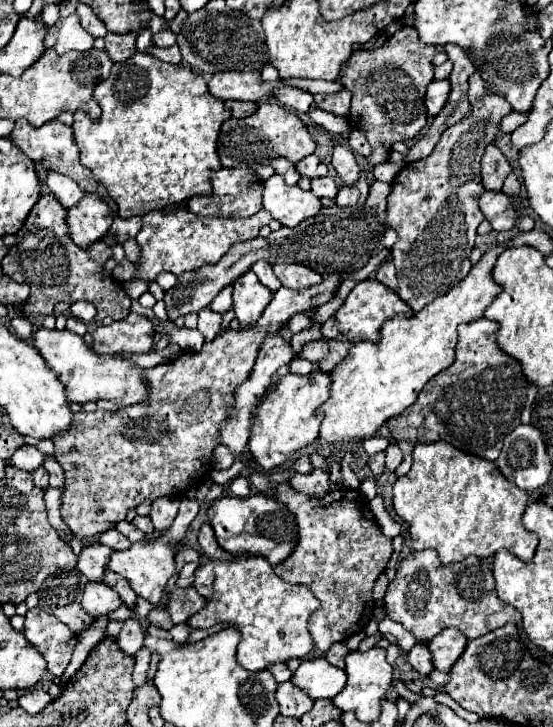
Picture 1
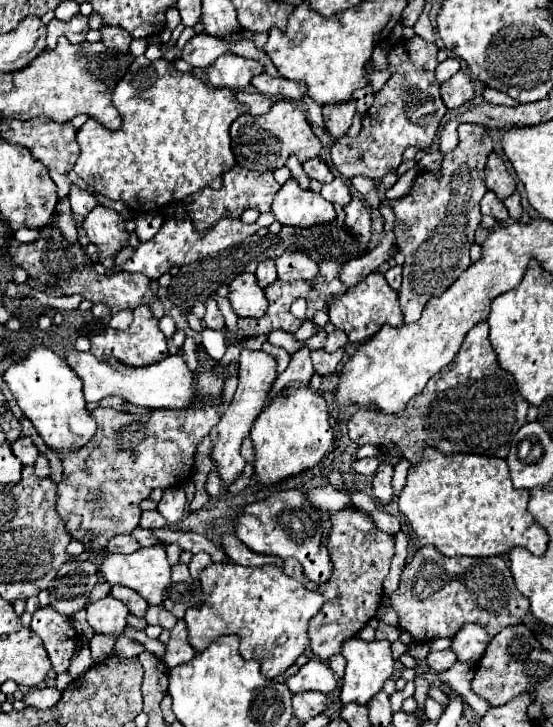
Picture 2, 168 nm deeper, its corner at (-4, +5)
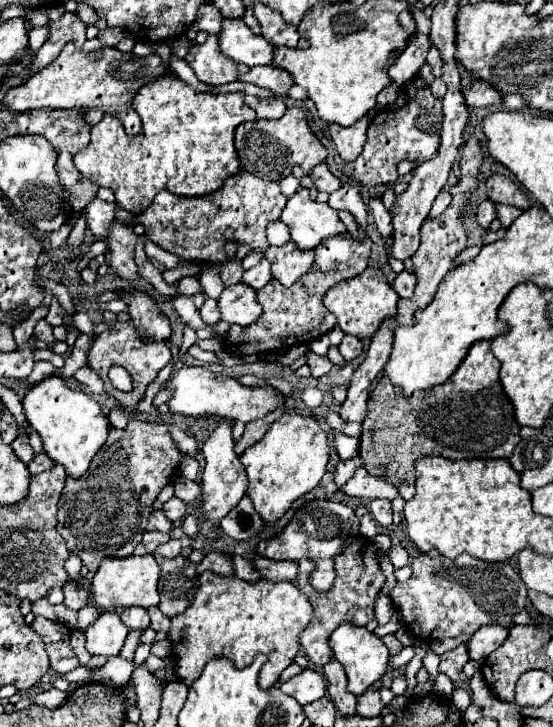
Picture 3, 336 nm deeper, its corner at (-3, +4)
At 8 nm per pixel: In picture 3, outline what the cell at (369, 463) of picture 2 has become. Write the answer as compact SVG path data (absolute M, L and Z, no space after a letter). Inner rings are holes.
M353 457L353 459L347 459L347 461L339 461L339 465L337 465L335 473L333 473L333 481L335 481L335 485L339 489L353 477L355 467L361 467L361 459L359 457Z

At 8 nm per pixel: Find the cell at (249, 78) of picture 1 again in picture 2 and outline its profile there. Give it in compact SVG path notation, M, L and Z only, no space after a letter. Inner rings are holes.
M232 52L222 54L208 68L208 80L216 88L252 90L252 78L264 74L264 66L258 60L248 60Z

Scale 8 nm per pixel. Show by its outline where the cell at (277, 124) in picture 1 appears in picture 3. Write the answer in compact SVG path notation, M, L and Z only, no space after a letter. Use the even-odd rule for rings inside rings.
M291 107L287 109L287 115L283 119L275 121L249 121L241 123L235 131L235 147L239 153L241 169L265 179L265 181L281 181L283 177L291 175L293 167L299 165L307 175L311 175L313 167L325 161L327 149L321 145L317 135L311 131L307 123L307 113L305 109Z

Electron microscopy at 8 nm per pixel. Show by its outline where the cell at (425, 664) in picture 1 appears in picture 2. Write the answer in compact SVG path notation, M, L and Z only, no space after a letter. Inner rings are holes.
M442 650L442 652L428 652L428 658L426 658L426 664L430 670L434 672L444 672L448 670L454 662L456 662L456 654L452 650Z

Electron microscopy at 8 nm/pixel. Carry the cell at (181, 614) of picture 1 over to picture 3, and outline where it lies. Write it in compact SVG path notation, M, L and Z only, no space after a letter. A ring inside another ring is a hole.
M155 555L155 559L161 567L161 579L159 579L161 603L159 603L159 609L167 617L179 615L181 611L187 609L189 601L193 599L193 595L199 587L197 565L185 557L165 559L161 555Z

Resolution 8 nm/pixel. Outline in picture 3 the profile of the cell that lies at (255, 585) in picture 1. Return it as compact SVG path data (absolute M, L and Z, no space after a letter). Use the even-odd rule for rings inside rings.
M205 571L199 577L199 589L189 607L185 609L185 613L171 617L169 639L175 645L173 659L177 661L177 677L189 687L195 679L199 679L209 659L227 657L233 661L235 667L243 669L251 665L257 653L263 653L267 655L267 663L259 671L259 687L269 689L279 681L281 671L293 663L299 651L299 633L311 621L311 615L313 607L307 595L303 595L293 583L271 583L267 579L261 579L259 583L243 583L243 579L237 577L221 577L213 571Z

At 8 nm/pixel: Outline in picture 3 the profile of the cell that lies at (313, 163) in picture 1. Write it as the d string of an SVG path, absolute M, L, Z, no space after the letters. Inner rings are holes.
M325 163L317 165L311 173L311 181L317 187L317 191L325 191L325 193L333 193L341 187L341 181L329 171L329 167Z

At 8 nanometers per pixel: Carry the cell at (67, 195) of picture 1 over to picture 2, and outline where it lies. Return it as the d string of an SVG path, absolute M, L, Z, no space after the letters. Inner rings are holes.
M76 184L70 186L68 200L70 200L70 208L72 208L72 212L78 214L78 216L86 216L86 214L88 214L88 212L98 204L92 192L82 190L82 188L76 186Z

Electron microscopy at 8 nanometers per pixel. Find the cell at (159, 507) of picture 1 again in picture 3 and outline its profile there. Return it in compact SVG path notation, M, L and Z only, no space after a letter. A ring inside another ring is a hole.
M171 497L165 505L163 505L163 513L171 519L171 521L181 521L185 515L187 515L187 505L177 499L177 497Z

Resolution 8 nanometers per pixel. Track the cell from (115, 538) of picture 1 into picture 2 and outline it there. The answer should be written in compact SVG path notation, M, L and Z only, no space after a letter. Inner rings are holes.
M136 528L134 532L130 532L130 536L140 544L140 546L152 546L152 544L160 544L160 540L158 538L154 538L154 534L152 532L148 532L148 530L144 530L144 528Z

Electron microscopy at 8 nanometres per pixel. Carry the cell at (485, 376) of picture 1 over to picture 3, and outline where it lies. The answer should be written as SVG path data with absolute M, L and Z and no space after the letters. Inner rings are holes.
M483 341L471 347L467 359L461 363L455 375L451 375L451 379L447 379L439 387L415 391L411 397L403 397L403 391L383 375L369 397L369 409L363 421L359 445L359 459L363 467L369 471L369 475L395 485L401 491L401 497L409 501L415 495L415 461L419 457L439 455L451 461L509 457L521 439L519 437L521 427L517 425L513 405L503 393L503 387L499 383L499 367L501 363L493 357L489 341Z

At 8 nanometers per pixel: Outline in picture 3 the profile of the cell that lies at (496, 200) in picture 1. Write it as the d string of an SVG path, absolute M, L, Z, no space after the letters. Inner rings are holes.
M483 201L481 205L479 205L479 209L477 209L477 223L479 223L479 227L483 227L485 231L489 229L489 225L491 225L491 221L497 217L497 213L495 213L495 205L491 203L491 201Z

